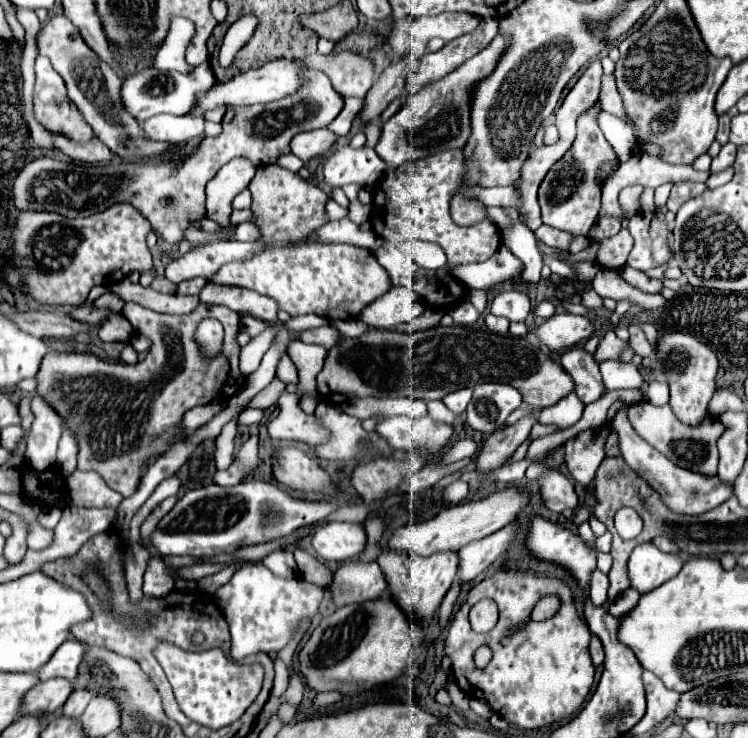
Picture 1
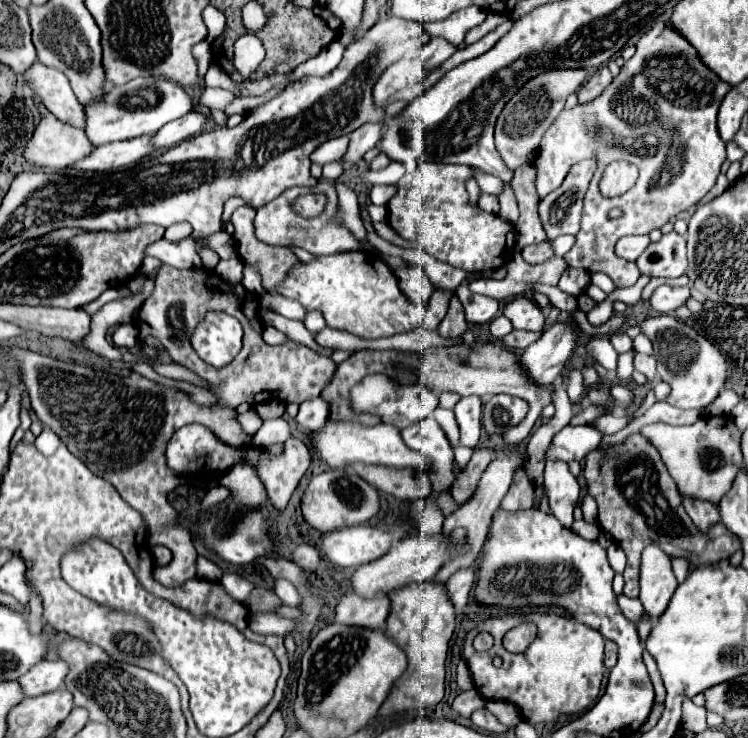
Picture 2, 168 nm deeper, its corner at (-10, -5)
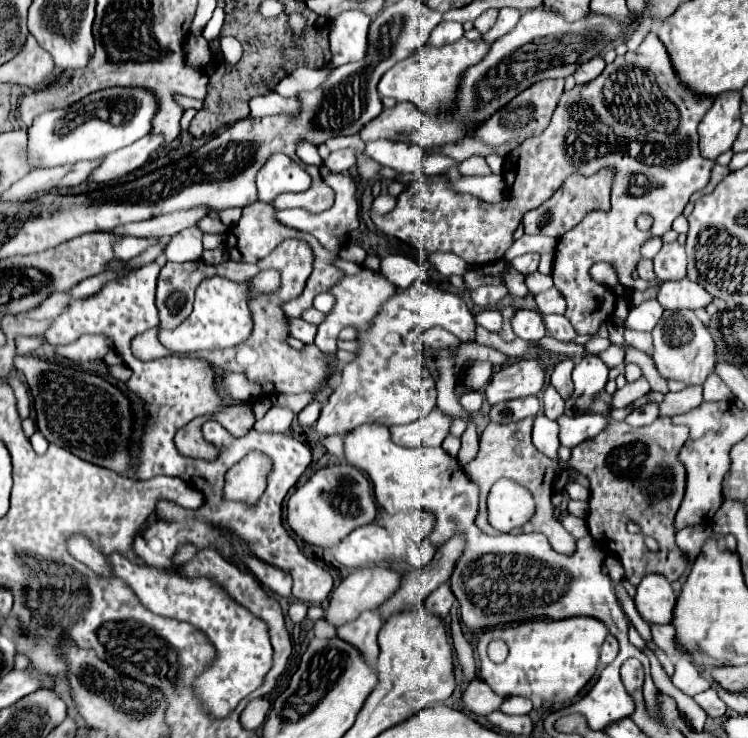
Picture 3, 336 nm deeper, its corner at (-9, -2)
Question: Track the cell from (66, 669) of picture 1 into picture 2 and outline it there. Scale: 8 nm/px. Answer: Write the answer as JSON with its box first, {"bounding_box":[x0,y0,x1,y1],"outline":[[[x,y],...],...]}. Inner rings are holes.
{"bounding_box":[19,658,69,696],"outline":[[[59,658],[43,660],[37,666],[33,666],[27,674],[23,674],[19,678],[19,684],[23,686],[25,696],[39,696],[61,688],[63,678],[67,678],[67,672],[69,668],[65,660],[59,660]]]}

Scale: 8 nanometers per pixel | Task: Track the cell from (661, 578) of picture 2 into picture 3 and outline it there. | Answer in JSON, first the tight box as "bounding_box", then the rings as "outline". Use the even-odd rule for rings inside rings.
{"bounding_box":[634,575,676,625],"outline":[[[646,575],[634,595],[634,605],[646,623],[668,625],[674,619],[676,597],[670,581],[660,575]]]}

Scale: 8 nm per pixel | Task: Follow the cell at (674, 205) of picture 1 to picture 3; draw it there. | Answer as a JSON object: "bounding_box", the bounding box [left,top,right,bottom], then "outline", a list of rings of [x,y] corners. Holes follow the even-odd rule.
{"bounding_box":[705,164,730,193],"outline":[[[715,164],[712,170],[711,179],[705,188],[706,193],[711,193],[715,189],[716,185],[718,185],[718,183],[720,183],[720,181],[722,181],[722,179],[724,179],[724,177],[726,177],[729,173],[730,171],[728,171],[727,166]]]}

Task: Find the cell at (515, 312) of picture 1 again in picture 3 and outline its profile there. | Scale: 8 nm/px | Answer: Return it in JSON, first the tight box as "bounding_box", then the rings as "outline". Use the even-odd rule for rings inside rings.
{"bounding_box":[512,309,546,341],"outline":[[[530,309],[516,311],[516,315],[512,319],[512,329],[518,337],[528,339],[528,341],[538,341],[546,335],[546,329],[544,329],[544,323],[542,323],[538,311],[530,311]]]}

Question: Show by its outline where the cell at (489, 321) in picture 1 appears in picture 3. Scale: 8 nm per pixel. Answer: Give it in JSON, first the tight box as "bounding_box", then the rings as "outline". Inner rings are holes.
{"bounding_box":[474,309,502,331],"outline":[[[486,309],[486,311],[480,311],[478,315],[474,315],[474,321],[476,325],[488,329],[488,331],[500,331],[502,327],[502,315],[498,309]]]}

